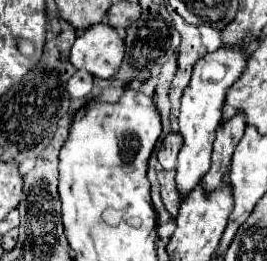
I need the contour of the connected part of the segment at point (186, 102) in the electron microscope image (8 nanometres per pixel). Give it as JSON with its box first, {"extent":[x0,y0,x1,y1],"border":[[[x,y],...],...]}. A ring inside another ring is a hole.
{"extent":[176,46,248,198],"border":[[[222,46],[214,52],[208,52],[194,66],[192,80],[184,90],[182,108],[180,108],[180,134],[184,138],[184,144],[178,154],[178,166],[176,166],[176,190],[180,198],[186,196],[194,186],[198,186],[198,182],[210,168],[212,142],[216,136],[216,128],[220,124],[222,102],[230,84],[238,80],[238,74],[242,74],[242,68],[246,66],[246,58],[248,58],[246,50]]]}

